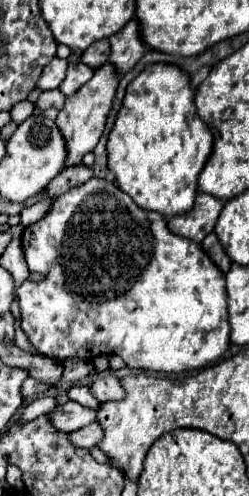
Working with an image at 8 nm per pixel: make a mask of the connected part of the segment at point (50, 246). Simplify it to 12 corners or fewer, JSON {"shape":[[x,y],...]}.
{"shape":[[92,177],[24,229],[46,357],[182,373],[230,347],[200,243]]}

